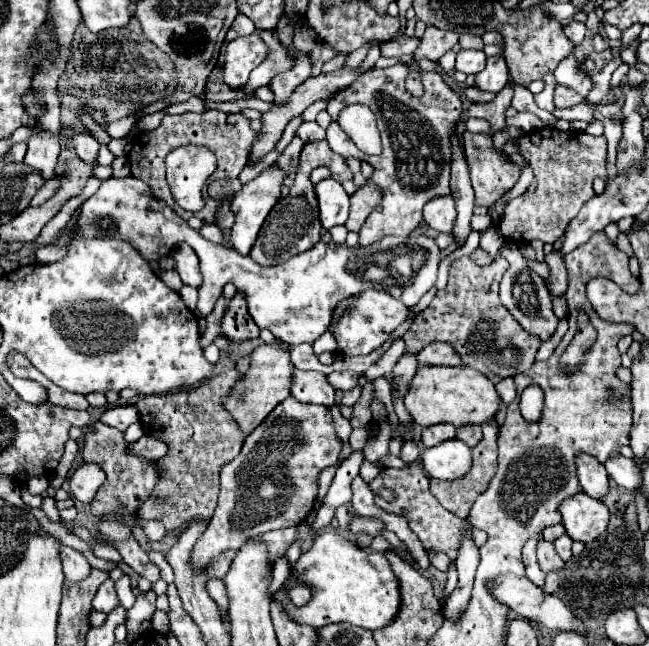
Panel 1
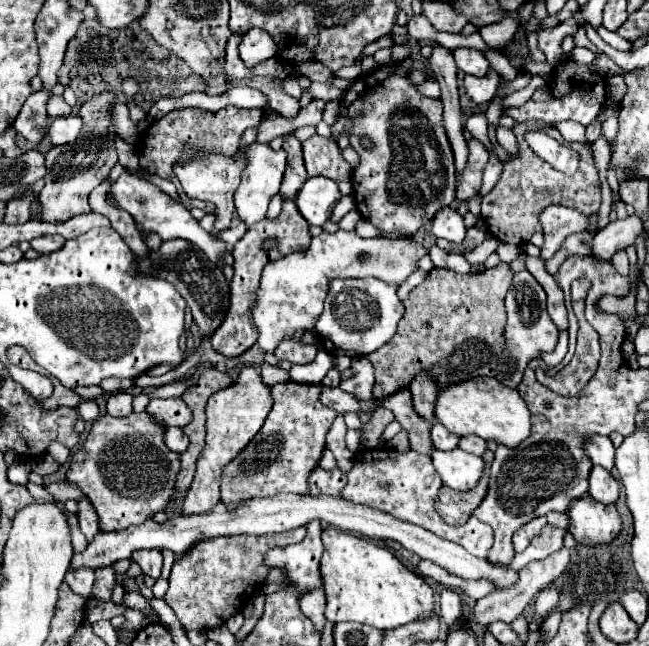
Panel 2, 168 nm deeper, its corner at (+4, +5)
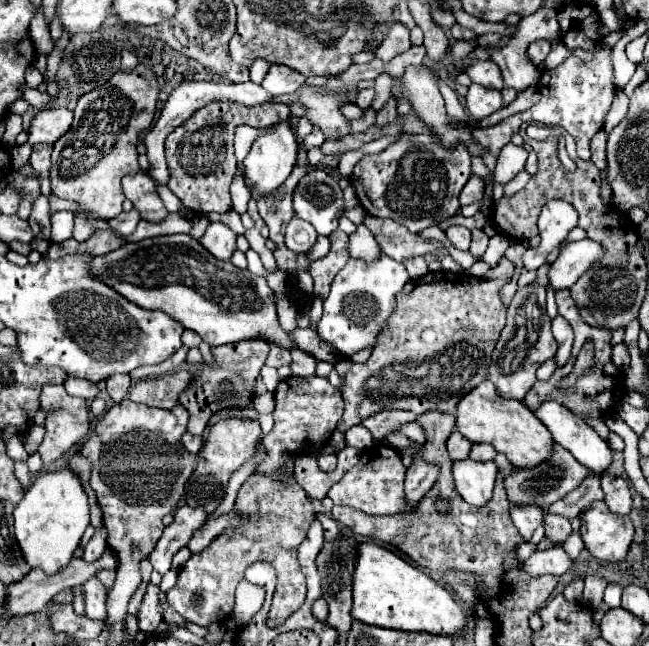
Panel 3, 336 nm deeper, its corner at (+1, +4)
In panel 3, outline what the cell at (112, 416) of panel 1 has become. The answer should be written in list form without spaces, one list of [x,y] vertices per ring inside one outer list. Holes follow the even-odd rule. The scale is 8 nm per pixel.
[[[117,374],[117,376],[111,376],[107,380],[107,394],[115,400],[115,402],[121,402],[123,398],[127,398],[127,392],[131,388],[131,378],[129,374]]]

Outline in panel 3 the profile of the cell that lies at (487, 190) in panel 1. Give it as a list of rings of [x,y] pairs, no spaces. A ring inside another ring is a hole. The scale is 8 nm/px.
[[[471,176],[469,182],[465,184],[465,188],[461,190],[459,194],[459,202],[461,206],[467,206],[467,204],[473,204],[473,202],[479,202],[483,198],[483,190],[485,190],[485,182],[477,176]]]

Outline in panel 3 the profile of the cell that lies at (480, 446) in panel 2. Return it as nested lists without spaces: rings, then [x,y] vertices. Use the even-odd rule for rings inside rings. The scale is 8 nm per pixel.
[[[475,444],[471,448],[471,454],[469,454],[471,460],[481,460],[481,462],[495,460],[495,456],[497,456],[497,450],[493,446],[489,446],[489,444]]]

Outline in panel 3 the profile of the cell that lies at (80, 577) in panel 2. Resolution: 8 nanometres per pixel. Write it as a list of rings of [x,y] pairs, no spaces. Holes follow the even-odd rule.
[[[89,578],[83,584],[83,594],[85,594],[85,616],[91,620],[99,620],[105,622],[107,620],[107,588],[97,580],[97,578]]]

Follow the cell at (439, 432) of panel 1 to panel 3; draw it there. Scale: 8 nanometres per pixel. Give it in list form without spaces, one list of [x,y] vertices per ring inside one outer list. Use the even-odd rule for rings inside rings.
[[[457,430],[449,436],[447,440],[447,450],[449,450],[449,456],[453,462],[457,460],[467,460],[469,458],[469,450],[471,450],[471,444],[469,440],[465,440]]]

